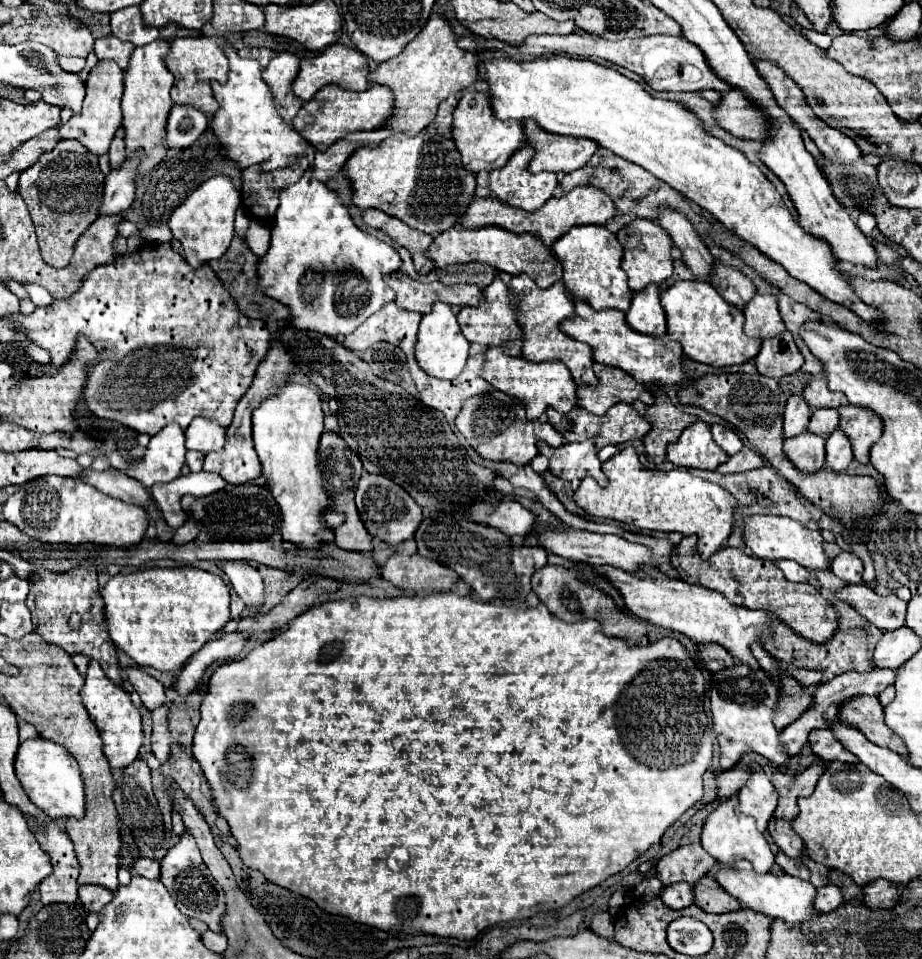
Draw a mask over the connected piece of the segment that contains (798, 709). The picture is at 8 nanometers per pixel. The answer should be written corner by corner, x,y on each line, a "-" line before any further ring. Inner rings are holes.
781,676
781,678
783,678
779,680
781,706
777,708
777,718
773,718
779,730
795,722
813,704
813,696
793,676

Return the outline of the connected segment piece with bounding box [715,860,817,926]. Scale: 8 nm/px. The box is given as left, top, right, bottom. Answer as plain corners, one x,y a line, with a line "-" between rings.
741,860
737,862
735,868
725,868
721,866
715,872
715,878
719,880
719,884
731,894
735,896
743,906
761,912
769,918
781,918
787,926
795,926
795,924
803,924
803,922
811,922
813,914
817,914
813,900
817,896
817,888
811,882
805,882
801,878
793,878
789,874
783,876
773,876
773,874
759,874
753,870
753,866
749,866
749,862

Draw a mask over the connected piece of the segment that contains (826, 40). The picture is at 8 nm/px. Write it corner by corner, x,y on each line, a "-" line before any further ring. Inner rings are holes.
773,8
773,12
777,12
777,14
783,18
783,22
789,22
789,26
791,26
797,34
801,34
803,38
807,38
807,40
809,40
809,42
813,42
815,46
819,46
819,48
823,48
823,50
831,46
831,36
821,34
821,32
815,32
815,30
805,30
805,28
801,28
799,24
795,24
795,20
793,20
791,16
783,14
781,10
775,10
775,8

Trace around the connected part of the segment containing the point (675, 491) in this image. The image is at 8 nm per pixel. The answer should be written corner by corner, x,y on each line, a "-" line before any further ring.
633,446
623,448
601,468
609,478
609,484
605,488
601,488
593,478
585,478
575,490
575,502
585,512
599,518
635,524
641,530
681,532
683,536
695,534
699,536
697,550
703,560
715,554
731,536
733,516
739,508
739,502
719,484
701,480
683,468
671,472
649,470
639,462
639,456

